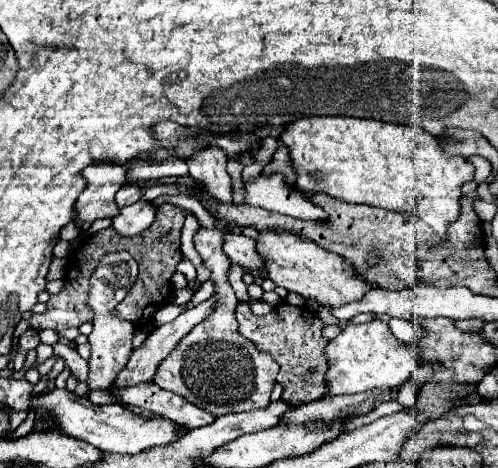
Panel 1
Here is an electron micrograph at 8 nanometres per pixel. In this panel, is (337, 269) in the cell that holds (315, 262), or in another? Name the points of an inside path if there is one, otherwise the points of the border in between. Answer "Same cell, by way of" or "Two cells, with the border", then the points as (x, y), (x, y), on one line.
Same cell, by way of (337, 264)

